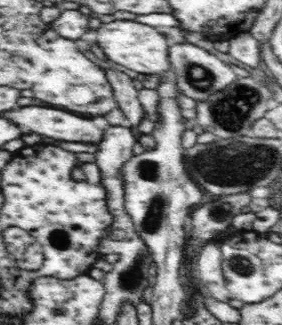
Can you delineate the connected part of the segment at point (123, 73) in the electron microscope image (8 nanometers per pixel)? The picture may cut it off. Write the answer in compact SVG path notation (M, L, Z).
M93 51L93 55L89 55L89 59L104 71L120 111L125 113L131 128L134 129L143 119L145 111L138 98L138 89L133 85L133 79L136 79L139 73L133 71L133 69L123 67L123 65L119 65L119 63L115 63L109 58L101 59L101 57L95 55L95 51Z

